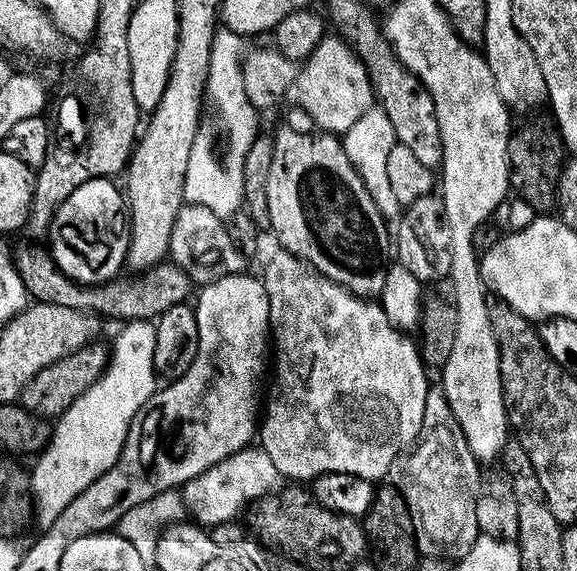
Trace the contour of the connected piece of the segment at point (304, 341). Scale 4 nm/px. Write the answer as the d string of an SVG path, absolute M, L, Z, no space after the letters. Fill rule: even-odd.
M278 248L275 251L275 254L266 262L266 271L261 271L260 274L264 288L268 292L270 333L272 335L272 378L274 374L274 383L271 386L269 383L268 397L264 402L264 413L260 418L260 434L262 430L260 448L268 454L281 477L286 480L302 480L298 478L313 480L328 472L352 472L352 476L364 476L371 480L385 479L389 475L390 465L400 457L403 451L418 437L418 433L422 431L422 421L426 415L424 412L426 393L431 388L431 383L426 382L427 363L424 361L419 347L418 350L414 347L414 342L410 339L413 337L392 325L377 301L359 298L357 294L345 290L332 279L325 278L313 266L303 262L296 255L289 254L284 249Z

